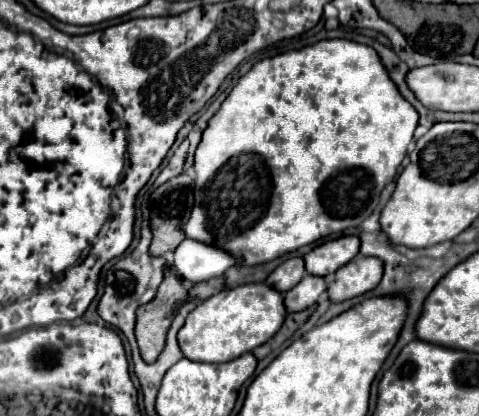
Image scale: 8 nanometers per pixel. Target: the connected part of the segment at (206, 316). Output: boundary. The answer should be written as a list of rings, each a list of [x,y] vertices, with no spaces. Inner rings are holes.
[[[244,284],[202,300],[178,332],[184,358],[192,362],[230,362],[270,340],[282,326],[286,308],[282,296],[266,284]]]

